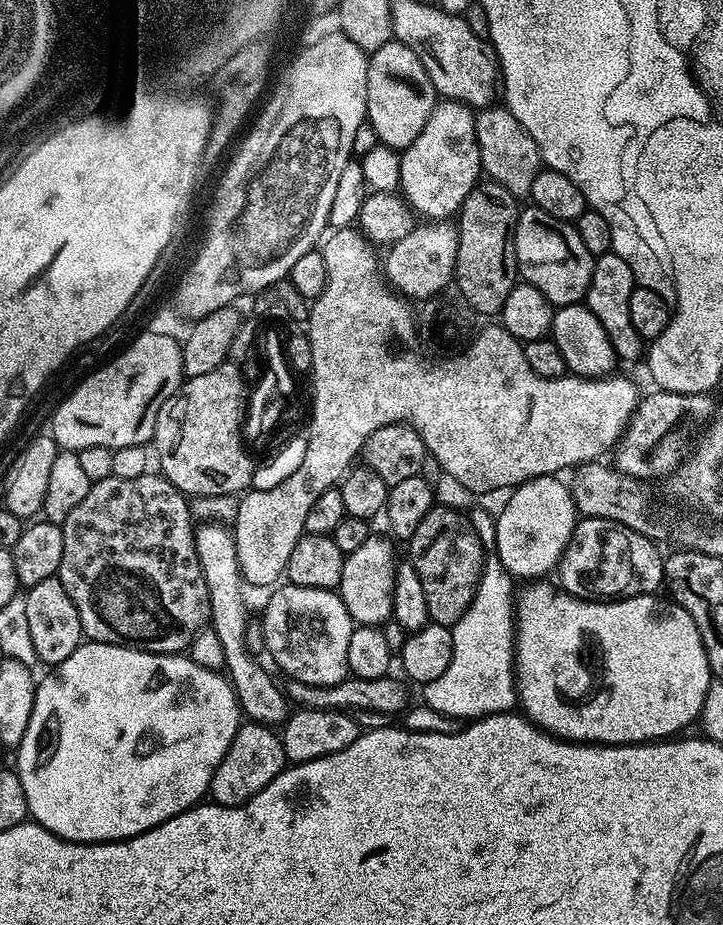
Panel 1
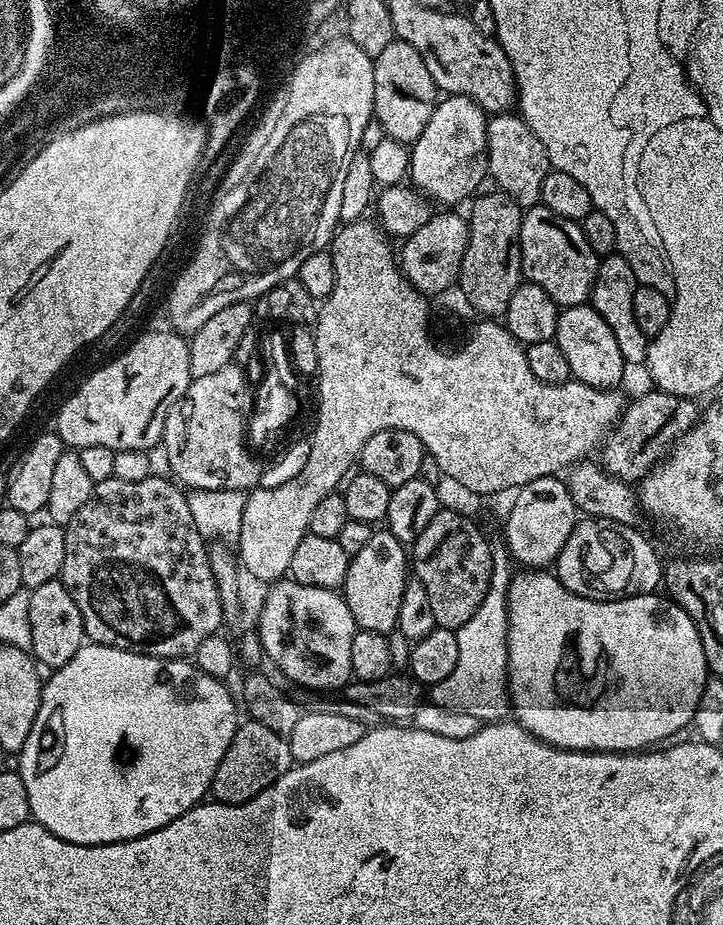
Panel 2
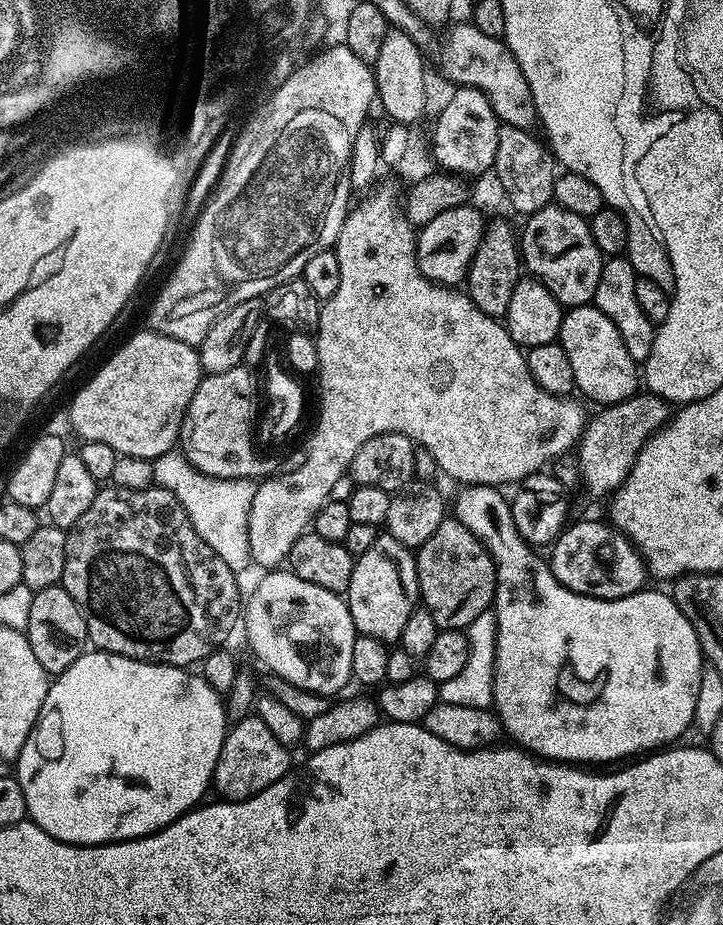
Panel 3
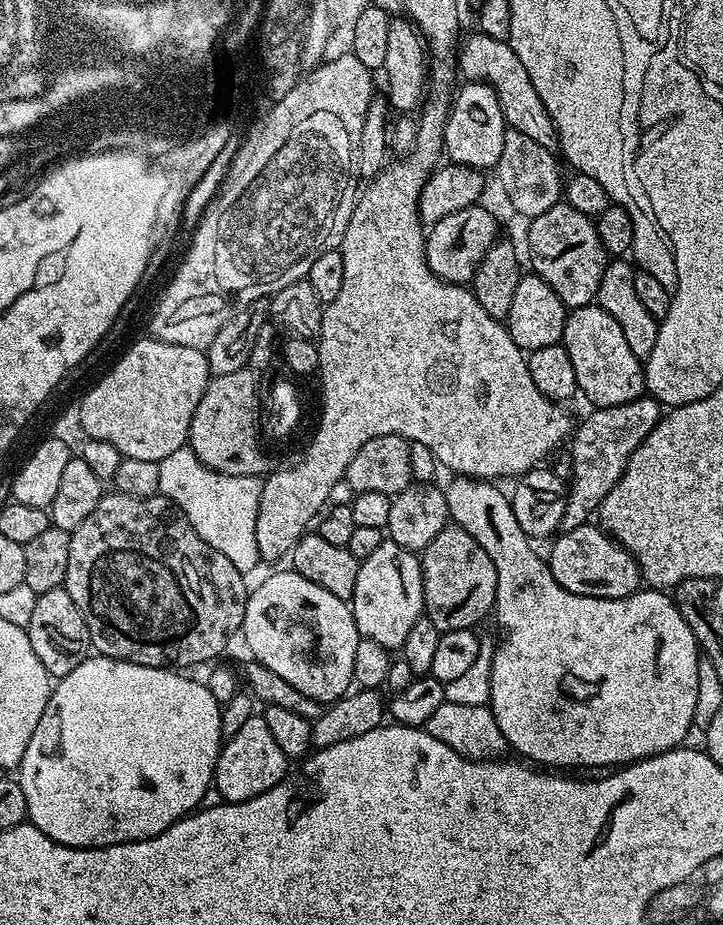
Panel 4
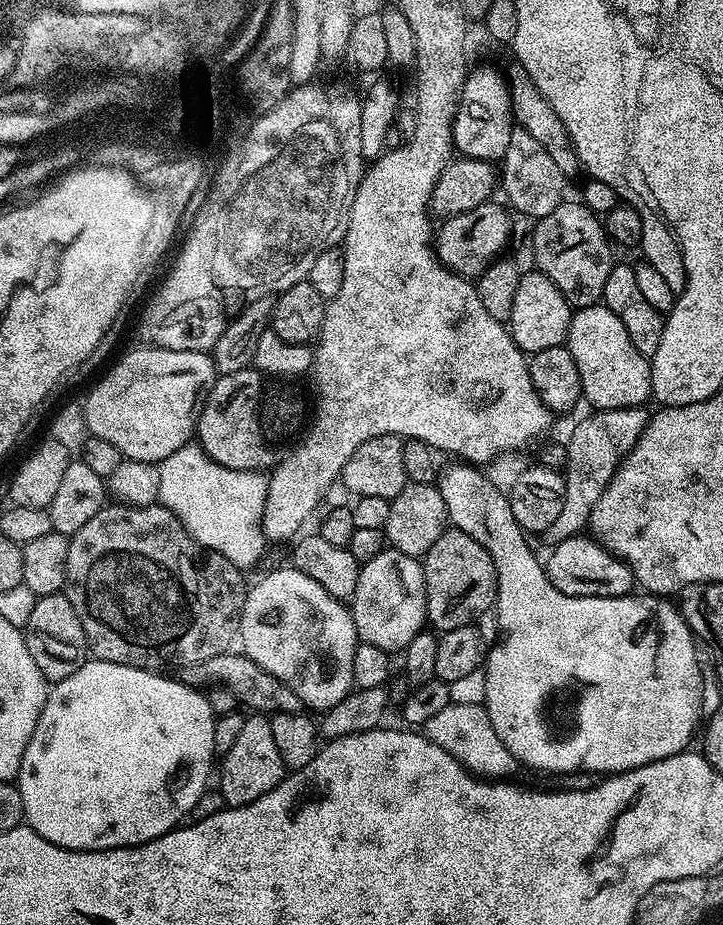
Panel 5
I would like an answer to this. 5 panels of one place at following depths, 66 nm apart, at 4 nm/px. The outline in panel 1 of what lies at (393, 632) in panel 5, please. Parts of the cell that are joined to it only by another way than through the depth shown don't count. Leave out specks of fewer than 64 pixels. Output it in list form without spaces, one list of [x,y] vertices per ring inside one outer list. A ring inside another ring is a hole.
[[[369,534],[366,542],[358,546],[358,550],[347,553],[344,557],[338,595],[340,601],[346,606],[350,618],[357,625],[383,626],[392,620],[398,555],[396,556],[395,546],[391,544],[393,541],[387,535],[385,536]]]

